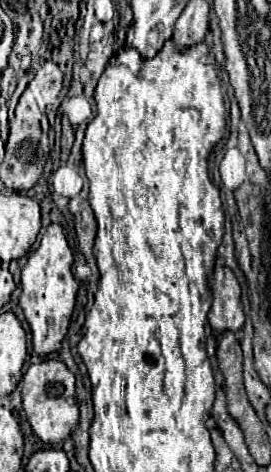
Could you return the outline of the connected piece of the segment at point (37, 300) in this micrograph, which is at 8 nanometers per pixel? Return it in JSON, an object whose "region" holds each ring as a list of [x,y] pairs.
{"region":[[[49,225],[45,235],[41,237],[39,249],[31,253],[27,265],[21,271],[21,289],[23,289],[21,307],[23,307],[25,319],[29,321],[29,327],[33,333],[33,349],[41,357],[61,347],[61,341],[71,321],[71,313],[75,307],[75,295],[79,289],[79,283],[75,281],[71,273],[71,265],[73,265],[73,253],[67,245],[61,225]]]}

